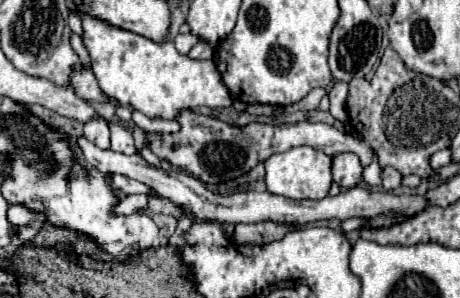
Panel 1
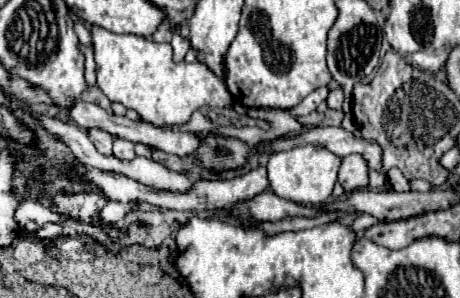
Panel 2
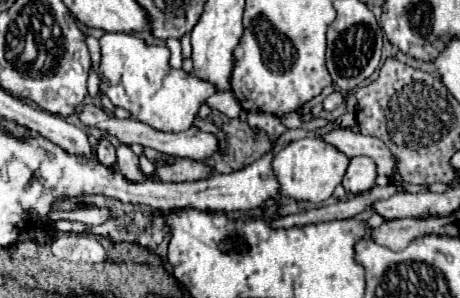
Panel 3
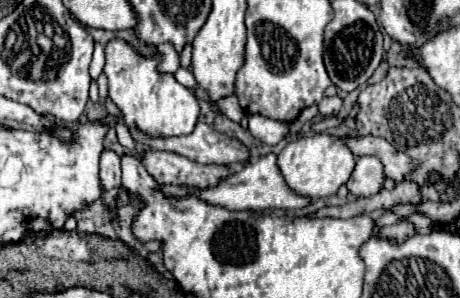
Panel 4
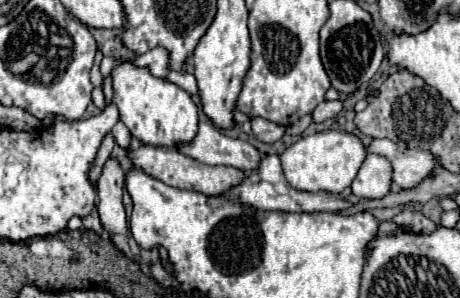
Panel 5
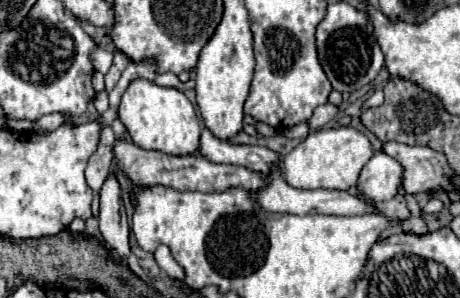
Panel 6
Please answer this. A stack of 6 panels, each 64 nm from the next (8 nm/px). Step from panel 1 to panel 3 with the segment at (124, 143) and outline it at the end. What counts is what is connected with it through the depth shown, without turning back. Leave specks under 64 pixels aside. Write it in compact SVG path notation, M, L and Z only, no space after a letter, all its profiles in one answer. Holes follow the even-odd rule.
M122 144L120 148L116 148L116 156L118 156L118 172L132 184L136 182L146 182L148 178L144 176L144 172L140 170L140 162L138 156L130 150L130 146Z

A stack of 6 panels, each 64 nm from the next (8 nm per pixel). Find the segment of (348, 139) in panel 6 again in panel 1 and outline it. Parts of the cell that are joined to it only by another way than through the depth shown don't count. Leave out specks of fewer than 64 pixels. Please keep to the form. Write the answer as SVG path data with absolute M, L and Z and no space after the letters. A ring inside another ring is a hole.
M298 146L282 154L272 154L266 162L268 192L292 200L322 200L332 186L332 156L310 146Z

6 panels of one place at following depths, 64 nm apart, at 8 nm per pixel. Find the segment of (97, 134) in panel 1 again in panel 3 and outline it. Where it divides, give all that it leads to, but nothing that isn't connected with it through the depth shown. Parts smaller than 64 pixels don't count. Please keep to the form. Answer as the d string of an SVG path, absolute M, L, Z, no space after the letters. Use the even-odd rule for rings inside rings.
M100 140L96 152L98 152L98 160L100 160L100 164L106 166L108 170L114 170L114 172L116 172L116 148L114 148L110 142Z

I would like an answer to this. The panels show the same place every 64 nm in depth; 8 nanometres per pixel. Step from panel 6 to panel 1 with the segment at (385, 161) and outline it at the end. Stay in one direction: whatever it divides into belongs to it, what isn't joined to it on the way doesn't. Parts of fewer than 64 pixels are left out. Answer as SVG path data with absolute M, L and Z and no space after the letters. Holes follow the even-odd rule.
M340 154L332 160L332 174L334 182L340 184L344 190L354 188L362 182L364 166L360 164L360 158L356 154Z

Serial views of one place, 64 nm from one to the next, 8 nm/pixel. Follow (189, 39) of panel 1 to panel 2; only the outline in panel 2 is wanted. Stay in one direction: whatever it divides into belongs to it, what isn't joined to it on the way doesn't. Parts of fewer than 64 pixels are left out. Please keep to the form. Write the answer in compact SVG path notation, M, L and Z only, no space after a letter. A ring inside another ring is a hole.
M174 34L174 38L172 38L170 44L174 48L174 62L182 62L184 56L186 56L186 52L190 50L190 42L186 38L182 38L180 34Z

